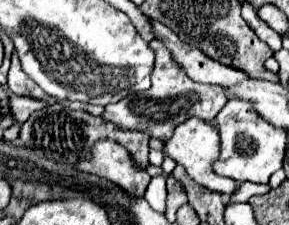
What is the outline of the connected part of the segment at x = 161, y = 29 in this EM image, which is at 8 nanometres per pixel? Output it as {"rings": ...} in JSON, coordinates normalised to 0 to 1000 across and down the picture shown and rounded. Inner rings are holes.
{"rings":[[[519,84],[519,102],[526,102],[526,129],[533,129],[533,164],[554,173],[581,209],[581,227],[602,253],[602,271],[671,360],[768,378],[768,387],[796,396],[803,378],[830,378],[830,360],[865,360],[872,351],[872,342],[858,342],[858,324],[830,324],[830,307],[803,307],[789,289],[761,289],[754,271],[734,271],[727,253],[713,253],[692,218],[623,182],[616,156],[595,147],[554,93],[526,93]]]}

